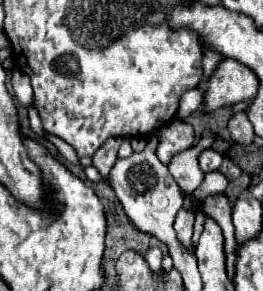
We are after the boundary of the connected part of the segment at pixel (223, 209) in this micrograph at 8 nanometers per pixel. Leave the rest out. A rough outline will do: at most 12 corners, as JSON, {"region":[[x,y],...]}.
{"region":[[224,193],[208,195],[204,213],[224,233],[226,265],[236,261],[232,203]]}

